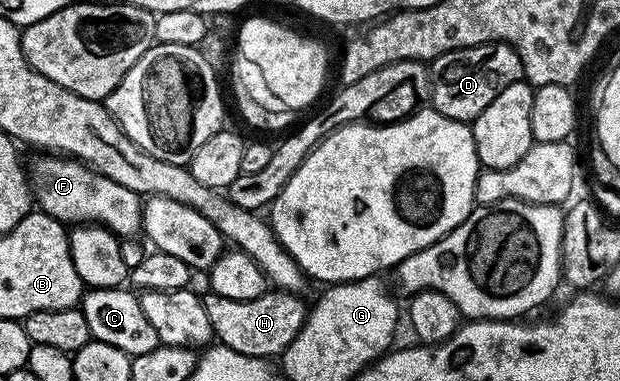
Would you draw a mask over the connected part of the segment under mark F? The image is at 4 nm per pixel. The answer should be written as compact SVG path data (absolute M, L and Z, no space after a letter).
M39 155L32 165L30 162L29 180L34 204L53 219L103 226L119 239L134 238L143 228L140 194L129 191L129 187L121 187L121 183L113 183L113 179L81 161L62 155Z

